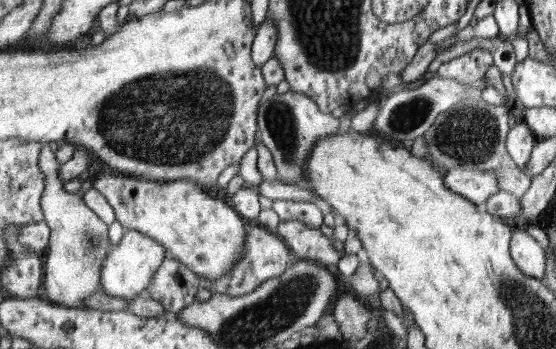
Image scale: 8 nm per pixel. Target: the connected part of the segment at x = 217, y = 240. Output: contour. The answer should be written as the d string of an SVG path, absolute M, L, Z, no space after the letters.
M103 172L94 173L91 178L94 188L98 189L111 204L116 220L127 230L136 230L159 241L167 249L167 255L180 264L186 265L192 273L204 276L206 280L218 280L233 272L233 269L243 260L244 242L246 242L247 220L242 220L234 208L222 202L222 197L210 198L200 190L195 181L186 179L176 181L149 181L135 176L122 174L108 176Z

